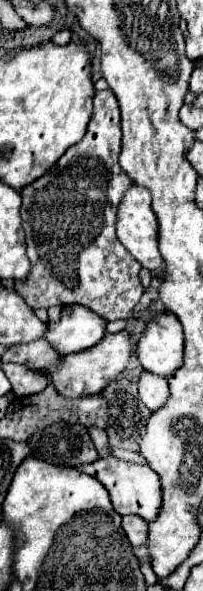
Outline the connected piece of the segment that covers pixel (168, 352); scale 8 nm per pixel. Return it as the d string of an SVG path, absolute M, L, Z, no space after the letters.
M160 314L144 328L136 344L136 354L144 370L160 376L170 376L182 366L184 330L174 314Z

